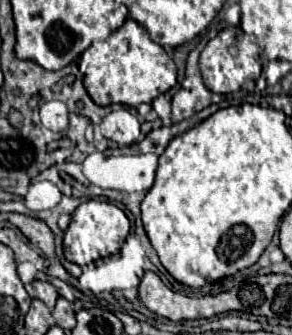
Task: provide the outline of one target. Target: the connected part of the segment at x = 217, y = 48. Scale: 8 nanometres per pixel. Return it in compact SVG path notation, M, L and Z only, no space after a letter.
M225 28L219 32L201 52L199 68L205 86L217 94L237 92L247 80L257 80L261 74L261 48L253 34L245 34L241 28Z

